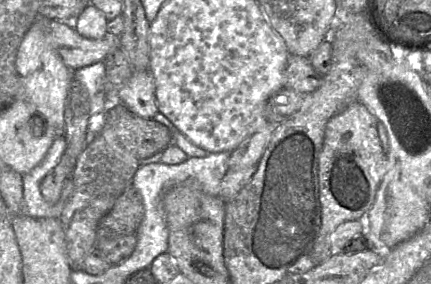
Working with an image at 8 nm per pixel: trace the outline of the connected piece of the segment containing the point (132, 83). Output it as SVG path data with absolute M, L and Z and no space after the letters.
M150 69L134 71L119 90L119 101L133 113L143 118L154 118L159 113L155 80Z

